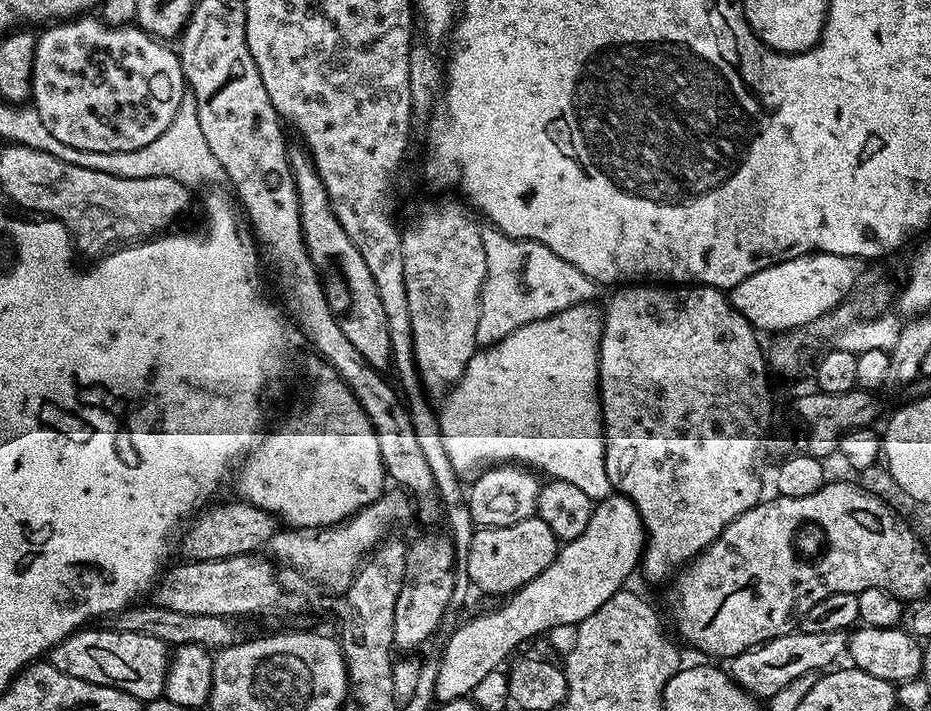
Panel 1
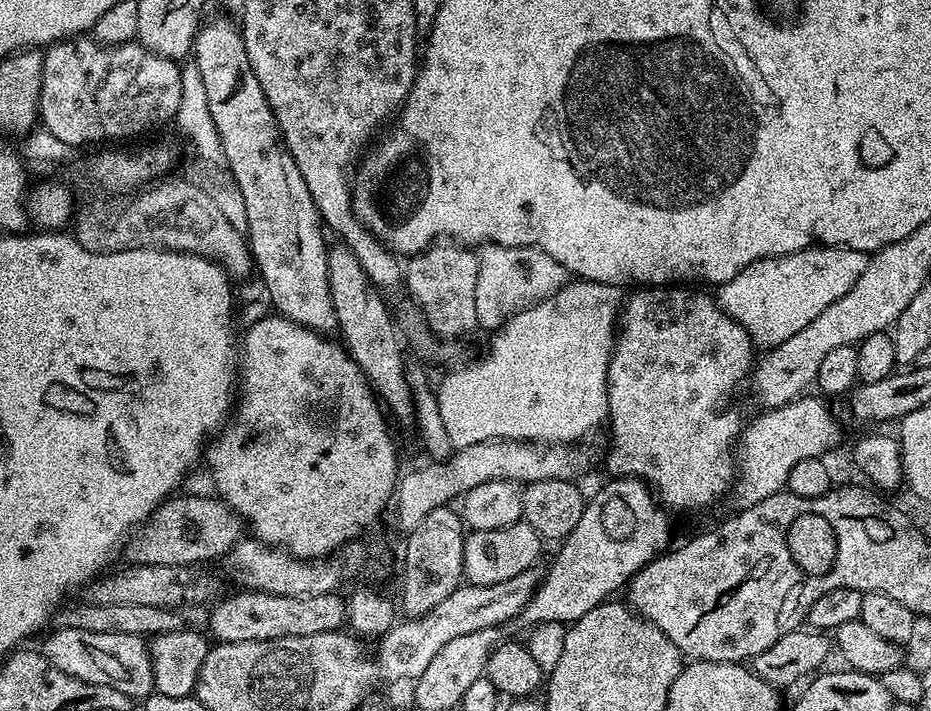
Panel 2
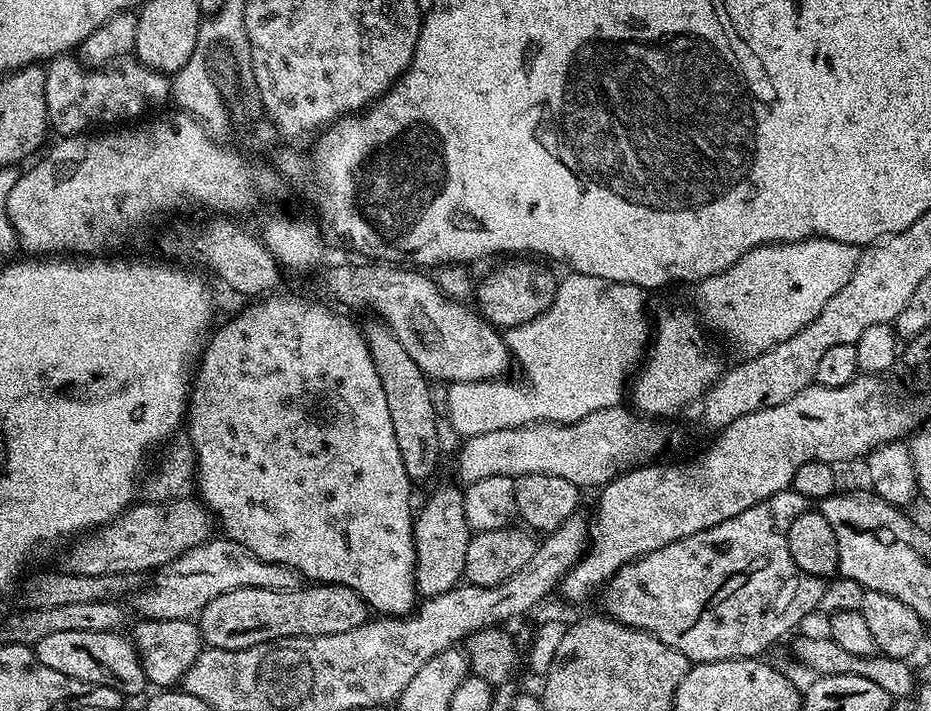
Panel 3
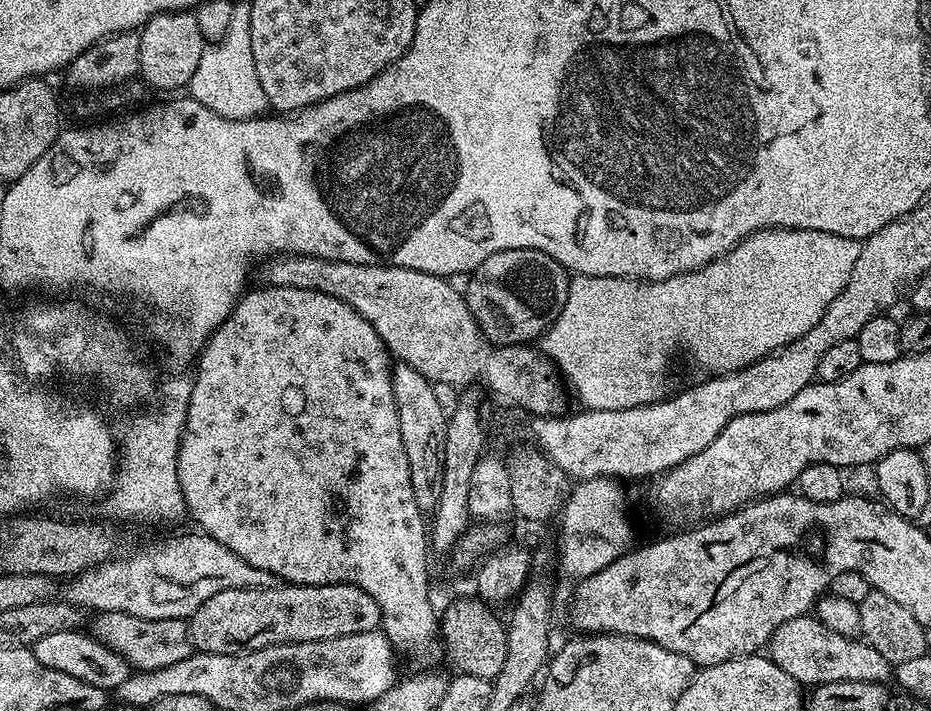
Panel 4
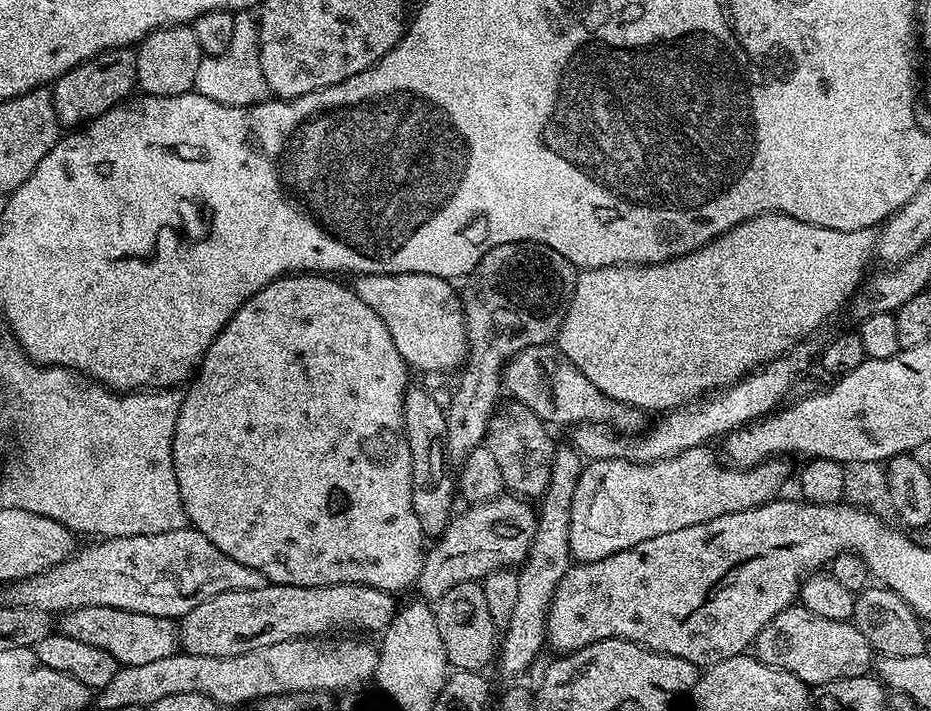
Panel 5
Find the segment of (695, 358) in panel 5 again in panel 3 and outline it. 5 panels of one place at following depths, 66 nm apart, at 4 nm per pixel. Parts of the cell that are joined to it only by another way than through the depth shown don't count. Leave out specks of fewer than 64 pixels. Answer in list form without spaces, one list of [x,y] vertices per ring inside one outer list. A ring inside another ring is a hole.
[[[823,238],[795,240],[789,244],[763,244],[738,258],[738,262],[734,262],[734,266],[725,272],[699,281],[694,288],[695,311],[709,329],[712,327],[730,343],[736,344],[741,357],[757,356],[786,342],[786,338],[794,338],[794,334],[810,326],[810,322],[822,314],[822,306],[826,306],[826,302],[830,302],[830,298],[834,298],[834,294],[838,294],[846,282],[850,282],[850,274],[854,274],[854,266],[858,266],[860,253],[861,249],[857,245]],[[569,271],[564,275],[568,276],[559,277],[554,302],[546,311],[538,318],[519,324],[517,328],[509,328],[506,332],[511,359],[520,363],[532,389],[523,388],[520,384],[507,384],[504,378],[454,384],[447,389],[448,420],[460,438],[477,436],[490,430],[517,428],[533,423],[534,417],[540,422],[573,424],[586,418],[586,414],[594,414],[594,410],[615,408],[623,401],[620,400],[623,396],[625,399],[626,385],[645,359],[650,344],[650,320],[644,317],[645,289],[633,284],[614,284],[606,278],[581,272]]]

